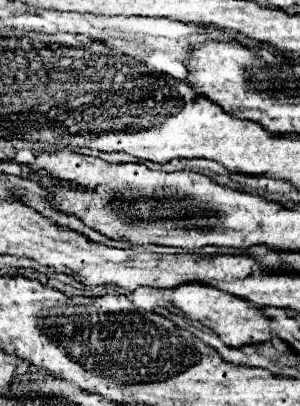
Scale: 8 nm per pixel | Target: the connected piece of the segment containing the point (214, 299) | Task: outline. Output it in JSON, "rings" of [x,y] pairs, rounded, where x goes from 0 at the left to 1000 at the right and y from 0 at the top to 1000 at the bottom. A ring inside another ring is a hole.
{"rings":[[[623,697],[583,712],[583,756],[603,761],[623,781],[643,791],[663,791],[670,800],[697,805],[710,820],[723,820],[750,850],[763,855],[817,855],[817,850],[857,850],[917,835],[923,825],[897,805],[897,781],[870,766],[870,756],[850,756],[823,746],[817,736],[797,736],[770,722],[723,717],[717,707],[670,702],[670,697]]]}

